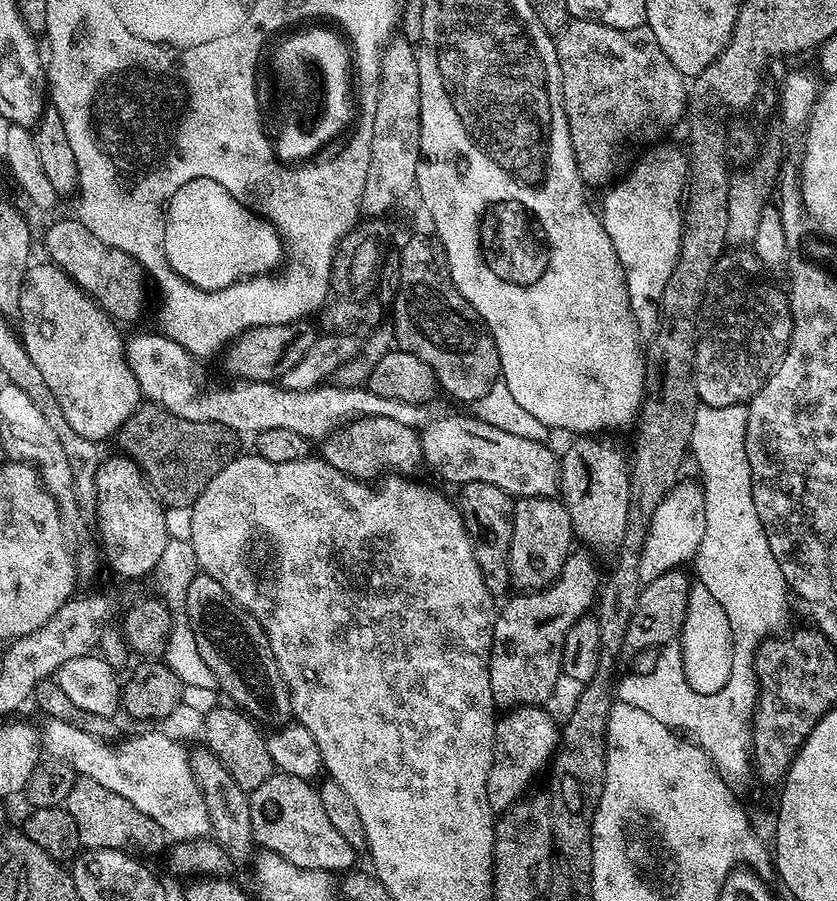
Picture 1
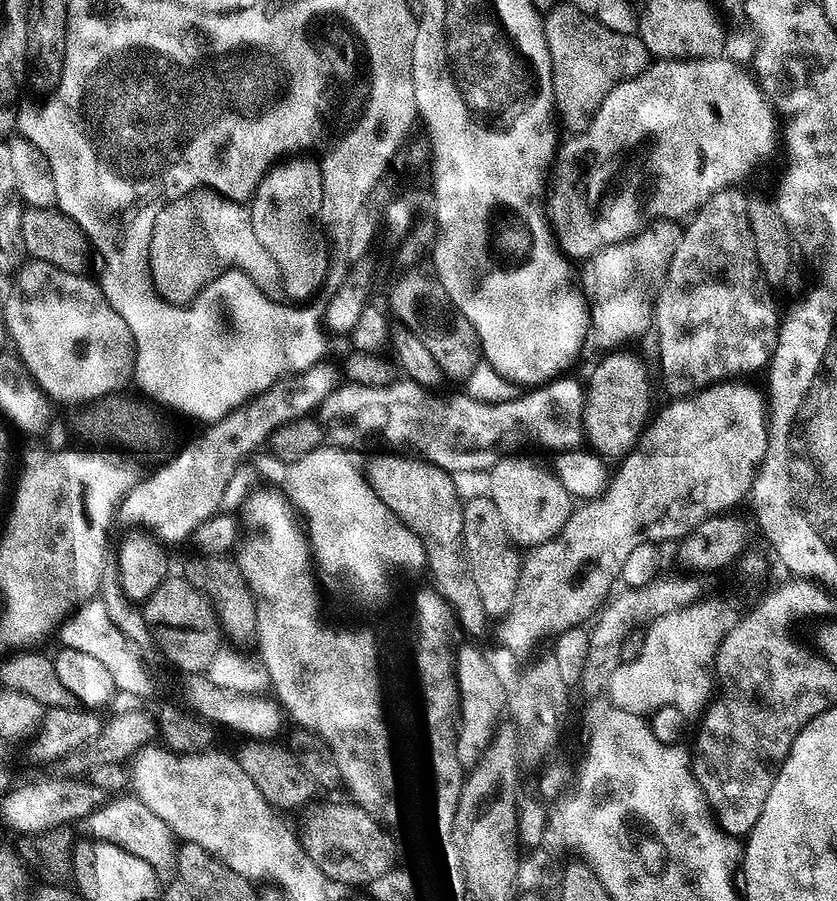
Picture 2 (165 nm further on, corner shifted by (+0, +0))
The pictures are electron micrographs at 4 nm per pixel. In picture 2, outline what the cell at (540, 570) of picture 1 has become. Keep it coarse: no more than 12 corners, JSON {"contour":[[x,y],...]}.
{"contour":[[501,456],[486,492],[521,549],[554,539],[574,511],[559,475]]}

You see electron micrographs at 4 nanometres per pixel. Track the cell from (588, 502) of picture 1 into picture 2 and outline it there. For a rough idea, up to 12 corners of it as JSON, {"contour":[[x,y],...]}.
{"contour":[[609,351],[586,380],[586,440],[619,461],[649,423],[652,380]]}

